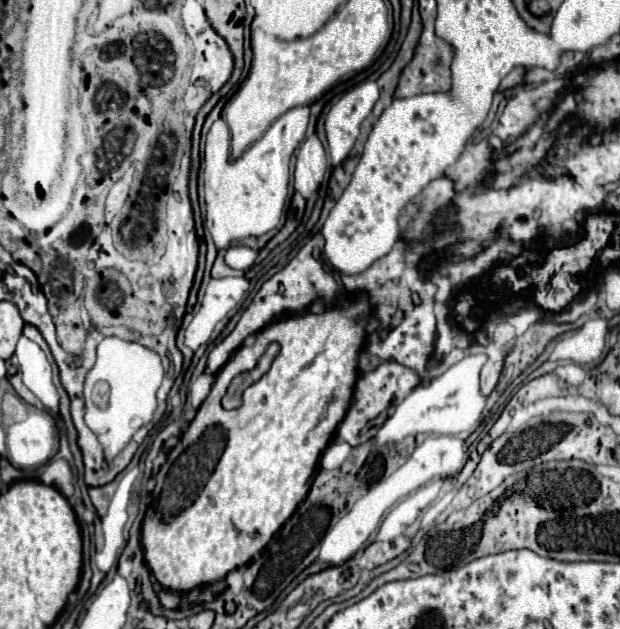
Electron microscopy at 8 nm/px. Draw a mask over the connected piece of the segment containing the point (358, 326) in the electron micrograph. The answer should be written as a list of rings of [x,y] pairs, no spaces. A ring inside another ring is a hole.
[[[355,300],[347,308],[327,308],[321,314],[305,312],[277,320],[257,334],[253,346],[241,346],[215,374],[209,396],[183,432],[177,450],[169,452],[167,462],[155,478],[153,502],[141,524],[145,564],[163,588],[187,594],[197,586],[219,582],[231,570],[250,564],[303,502],[317,460],[349,408],[357,380],[357,358],[363,348],[369,318],[369,302]],[[271,342],[277,342],[281,350],[273,358],[269,372],[243,390],[239,408],[225,410],[221,398],[231,380],[241,372],[253,370]]]

